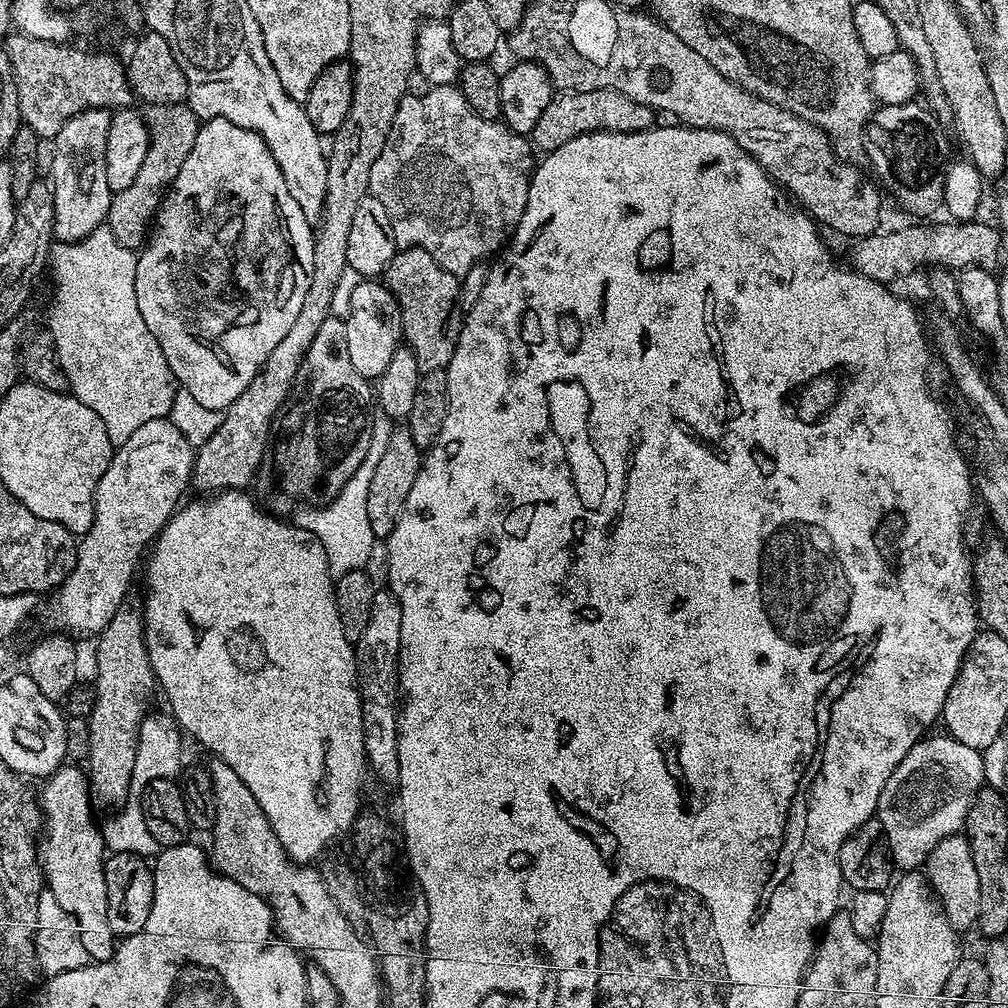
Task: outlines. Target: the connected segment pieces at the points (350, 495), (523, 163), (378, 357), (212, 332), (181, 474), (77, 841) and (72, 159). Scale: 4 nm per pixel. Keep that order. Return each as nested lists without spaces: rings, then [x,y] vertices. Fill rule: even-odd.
[[[383,412],[377,413],[372,419],[372,432],[370,449],[361,466],[351,475],[350,481],[337,496],[327,501],[323,506],[308,506],[304,513],[298,517],[299,523],[308,532],[320,538],[326,550],[329,562],[336,560],[353,560],[353,565],[360,566],[363,560],[372,556],[372,547],[378,544],[378,537],[374,530],[370,530],[370,514],[366,514],[366,493],[370,490],[370,479],[373,478],[374,469],[382,454],[388,449],[389,439],[394,431],[394,422]]]
[[[437,84],[429,87],[428,92],[421,96],[409,94],[401,98],[398,114],[394,114],[392,129],[386,138],[386,146],[382,146],[382,154],[378,154],[378,162],[374,162],[374,166],[370,170],[368,191],[374,198],[378,198],[378,202],[382,202],[382,206],[386,206],[386,214],[390,214],[390,226],[394,230],[394,238],[400,248],[417,247],[426,250],[426,254],[430,254],[430,258],[434,258],[434,262],[438,262],[438,266],[450,270],[450,274],[461,278],[471,267],[487,261],[487,256],[491,252],[499,253],[511,240],[512,233],[515,232],[518,222],[526,210],[528,187],[538,163],[537,157],[532,157],[532,152],[534,153],[534,145],[527,135],[512,131],[503,122],[482,118],[473,110],[470,102],[466,102],[459,87],[451,84]]]
[[[364,278],[358,286],[354,286],[354,294],[350,294],[350,314],[344,320],[346,326],[346,350],[350,350],[350,362],[354,362],[354,370],[372,382],[379,378],[390,363],[397,347],[402,344],[404,323],[400,317],[400,307],[388,285],[376,278]]]
[[[214,118],[201,123],[198,138],[194,138],[194,146],[190,154],[186,154],[186,162],[182,162],[182,170],[168,185],[155,217],[150,225],[150,235],[146,243],[139,249],[136,257],[136,277],[134,278],[134,294],[138,294],[138,310],[142,310],[142,322],[146,322],[146,330],[158,338],[158,346],[162,346],[162,354],[166,354],[170,370],[176,376],[176,383],[183,391],[189,392],[209,413],[223,413],[250,386],[250,382],[260,372],[260,367],[270,358],[274,346],[286,338],[290,326],[294,326],[294,318],[302,311],[302,301],[306,298],[306,290],[310,290],[310,274],[314,274],[314,235],[313,225],[309,224],[306,214],[294,202],[290,190],[286,190],[286,178],[282,178],[282,170],[274,160],[274,154],[266,146],[266,142],[254,130],[236,126],[226,118]]]
[[[165,418],[146,422],[146,426],[134,430],[134,434],[130,434],[130,438],[126,438],[126,442],[113,451],[110,466],[106,466],[106,474],[102,474],[94,494],[94,522],[90,530],[79,537],[74,570],[70,570],[70,574],[55,593],[56,601],[48,608],[48,616],[56,627],[53,629],[63,630],[76,638],[92,635],[95,637],[104,631],[110,618],[114,618],[114,614],[125,607],[124,594],[128,590],[132,575],[135,572],[137,575],[138,565],[146,549],[160,535],[168,517],[177,511],[184,491],[189,491],[192,467],[196,461],[192,444],[193,441],[185,436],[177,424]]]
[[[61,766],[47,777],[44,789],[39,789],[38,799],[46,817],[46,827],[42,832],[42,839],[38,844],[38,855],[40,858],[40,870],[43,883],[47,891],[54,894],[58,906],[69,912],[78,922],[78,934],[82,938],[82,946],[86,946],[86,954],[93,961],[108,960],[118,943],[117,937],[110,930],[110,922],[106,918],[106,878],[104,877],[104,861],[106,849],[104,837],[98,824],[92,821],[94,805],[90,791],[90,780],[83,771],[76,768]]]
[[[88,108],[74,114],[62,130],[58,130],[54,144],[54,164],[50,185],[54,198],[55,239],[76,244],[108,219],[114,193],[106,182],[106,130],[110,130],[112,112],[106,108]]]

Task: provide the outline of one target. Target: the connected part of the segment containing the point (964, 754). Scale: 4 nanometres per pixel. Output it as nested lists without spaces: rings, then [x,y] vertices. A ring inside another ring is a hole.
[[[929,735],[912,747],[880,795],[878,819],[886,830],[893,865],[900,870],[919,869],[943,836],[957,835],[965,827],[977,792],[986,784],[981,752],[962,746],[952,736],[939,735]]]

